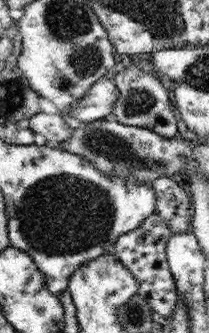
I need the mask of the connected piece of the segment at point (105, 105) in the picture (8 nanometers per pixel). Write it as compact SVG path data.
M105 77L93 84L81 101L73 103L67 114L81 122L106 119L112 115L117 95L116 82Z

